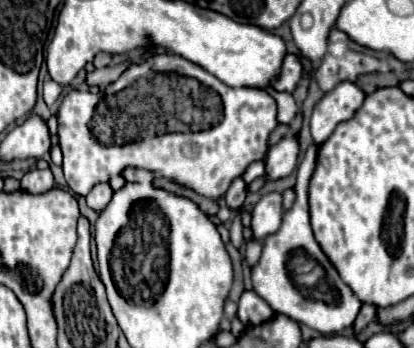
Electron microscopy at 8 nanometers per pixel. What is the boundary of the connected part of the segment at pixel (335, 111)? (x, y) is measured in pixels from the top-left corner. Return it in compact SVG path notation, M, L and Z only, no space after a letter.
M341 82L333 92L327 92L313 108L311 134L315 144L327 140L339 122L349 120L363 104L365 94L353 82Z

